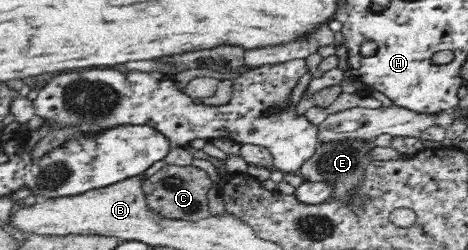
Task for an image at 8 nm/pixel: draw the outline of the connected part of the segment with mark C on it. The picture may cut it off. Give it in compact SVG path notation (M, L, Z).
M167 164L152 174L144 182L144 193L150 208L165 218L196 222L212 216L209 212L208 198L213 182L209 174L194 165L179 166Z

